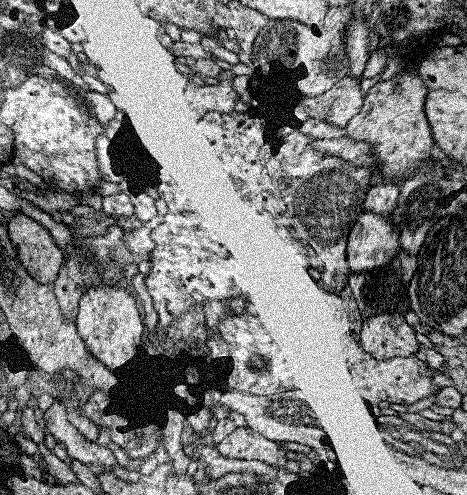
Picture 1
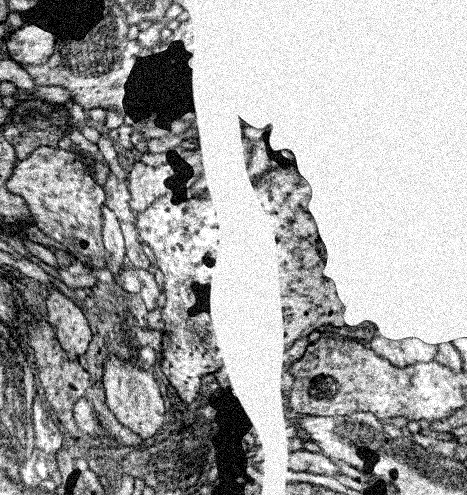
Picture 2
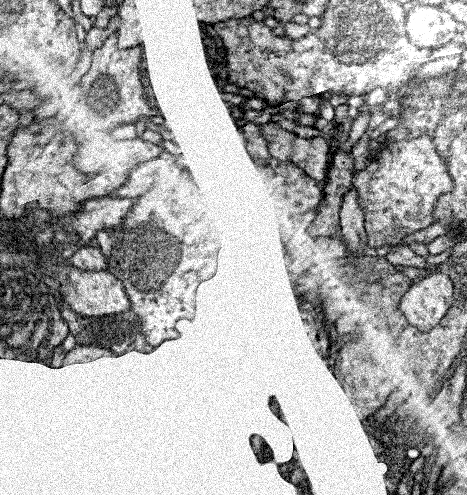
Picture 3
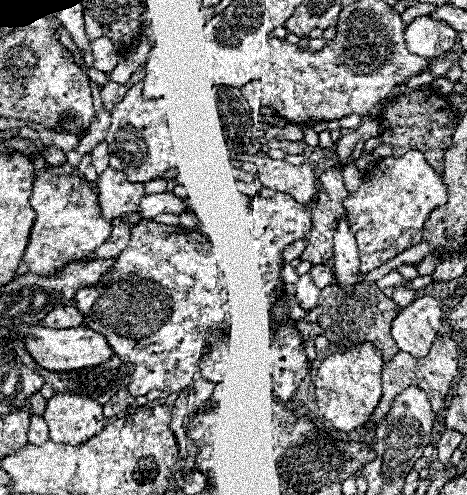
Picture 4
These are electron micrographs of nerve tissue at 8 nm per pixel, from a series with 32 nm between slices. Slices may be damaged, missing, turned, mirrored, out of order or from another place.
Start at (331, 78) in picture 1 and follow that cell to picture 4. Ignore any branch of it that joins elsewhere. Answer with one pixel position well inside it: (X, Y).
(145, 138)

